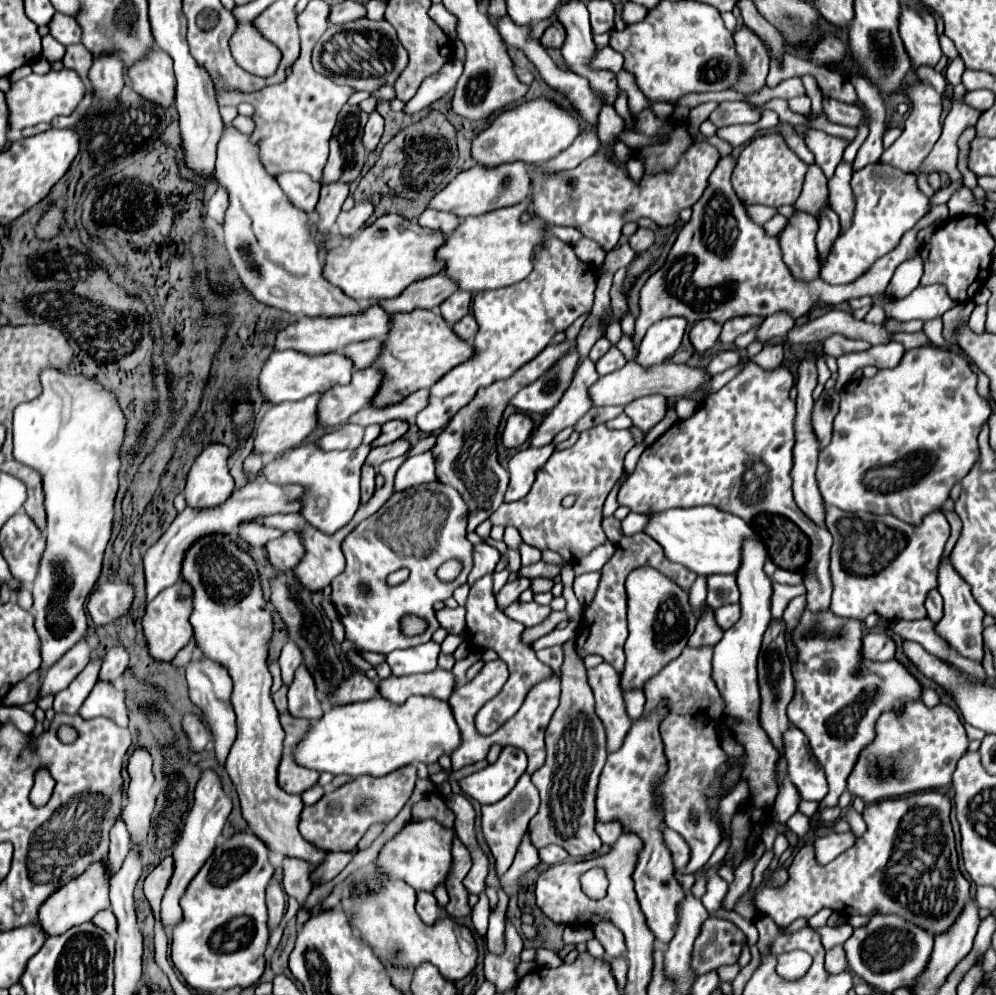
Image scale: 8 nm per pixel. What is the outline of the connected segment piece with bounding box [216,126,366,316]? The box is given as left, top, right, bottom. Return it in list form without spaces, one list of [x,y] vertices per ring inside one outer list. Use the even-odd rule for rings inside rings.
[[[224,126],[218,142],[216,180],[228,192],[230,206],[224,220],[224,248],[244,288],[262,304],[286,310],[294,316],[338,316],[360,312],[364,302],[344,296],[330,284],[318,260],[318,246],[310,234],[310,216],[296,208],[282,192],[274,176],[268,176],[250,136]]]

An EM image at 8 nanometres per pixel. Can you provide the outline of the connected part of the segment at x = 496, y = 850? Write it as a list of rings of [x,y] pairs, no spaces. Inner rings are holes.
[[[524,774],[520,776],[515,787],[511,790],[506,797],[504,797],[496,804],[490,804],[490,806],[482,806],[482,832],[484,832],[484,838],[496,858],[496,870],[498,870],[498,876],[502,876],[510,866],[512,866],[512,860],[514,860],[514,854],[520,846],[520,840],[528,828],[528,822],[530,818],[538,812],[540,806],[540,797],[537,788],[532,784],[530,776]]]

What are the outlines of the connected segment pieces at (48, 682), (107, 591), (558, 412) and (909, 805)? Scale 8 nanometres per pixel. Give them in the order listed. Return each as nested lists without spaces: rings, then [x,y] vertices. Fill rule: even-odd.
[[[78,642],[74,648],[70,648],[60,662],[56,662],[44,676],[42,680],[42,688],[38,692],[38,699],[28,704],[22,705],[27,712],[34,712],[38,700],[52,694],[56,696],[56,692],[68,688],[68,684],[76,678],[76,674],[80,674],[84,670],[84,666],[90,662],[90,652],[92,646],[88,642]]]
[[[100,584],[88,598],[88,614],[96,626],[104,626],[128,612],[134,590],[128,584]]]
[[[586,358],[580,364],[580,368],[576,370],[576,376],[574,376],[570,388],[566,390],[564,398],[560,400],[560,404],[546,414],[542,424],[536,426],[536,430],[532,432],[530,444],[532,446],[546,446],[552,442],[552,438],[558,432],[574,426],[594,406],[592,398],[588,396],[588,388],[592,384],[596,384],[598,378],[600,376],[594,368],[594,362],[590,358]]]
[[[920,792],[866,806],[862,816],[868,828],[854,848],[828,864],[816,864],[812,846],[802,846],[790,864],[788,882],[774,890],[758,890],[754,896],[756,908],[776,920],[778,926],[830,908],[842,916],[868,916],[878,910],[878,914],[896,914],[934,936],[946,932],[970,900],[970,882],[958,868],[948,818],[950,806],[950,798],[940,792]]]

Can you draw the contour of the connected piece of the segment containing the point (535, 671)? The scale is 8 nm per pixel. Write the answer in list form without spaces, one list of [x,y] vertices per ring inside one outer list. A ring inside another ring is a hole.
[[[492,574],[488,576],[482,576],[472,588],[470,588],[470,594],[468,594],[468,600],[466,600],[466,624],[468,624],[468,644],[470,648],[474,650],[486,650],[486,648],[492,648],[496,650],[496,654],[508,664],[510,668],[510,680],[504,684],[502,692],[492,698],[476,716],[476,728],[482,735],[490,735],[494,733],[510,716],[514,716],[518,712],[518,708],[522,706],[524,702],[524,696],[526,692],[538,684],[540,680],[544,680],[546,676],[552,674],[552,668],[544,666],[534,650],[526,644],[520,642],[520,634],[524,630],[524,626],[508,616],[504,616],[504,612],[500,612],[496,608],[496,600],[494,600],[494,592],[492,592]]]

